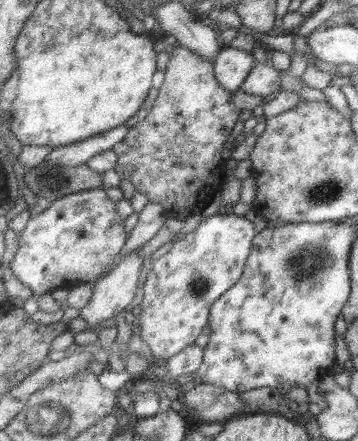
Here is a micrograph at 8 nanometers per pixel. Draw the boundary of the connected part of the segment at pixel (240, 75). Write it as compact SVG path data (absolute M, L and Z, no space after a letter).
M230 46L221 49L213 61L216 63L216 78L220 86L229 92L240 89L255 66L252 53Z

